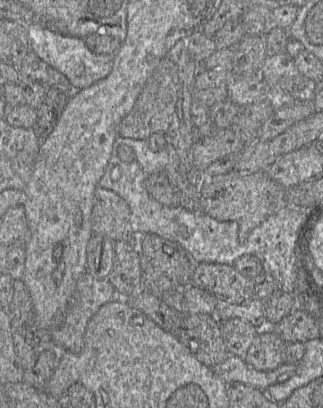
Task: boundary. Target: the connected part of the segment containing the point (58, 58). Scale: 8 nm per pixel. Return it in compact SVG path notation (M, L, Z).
M37 23L27 26L29 50L32 50L43 62L67 77L73 91L90 87L106 78L114 64L114 55L97 55L91 52L84 39L54 33Z

